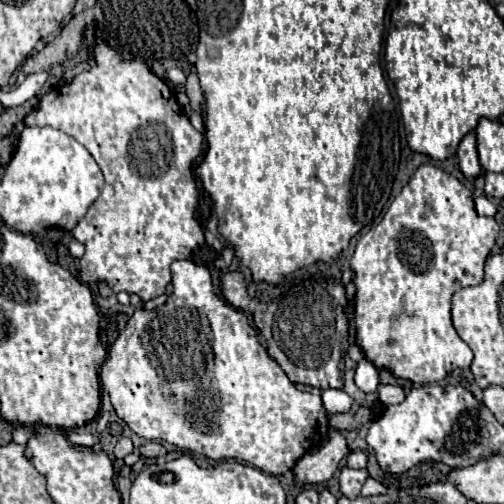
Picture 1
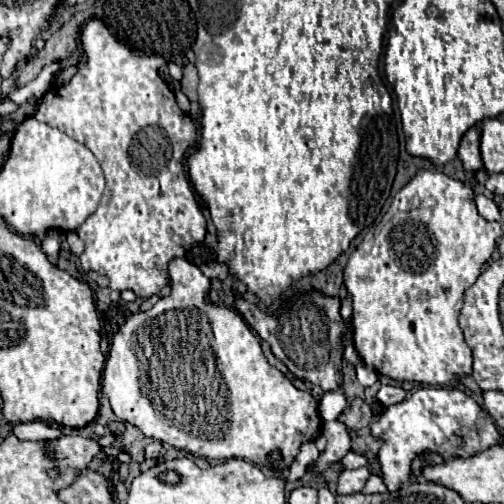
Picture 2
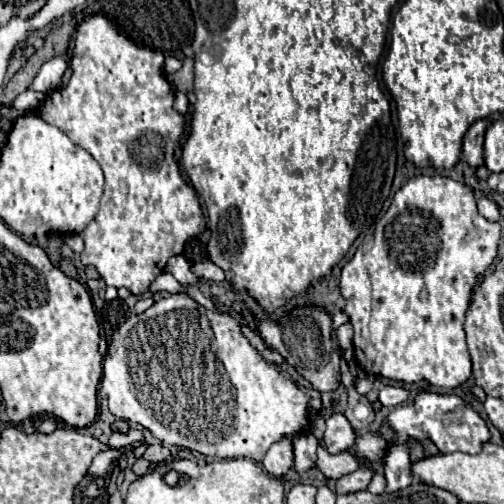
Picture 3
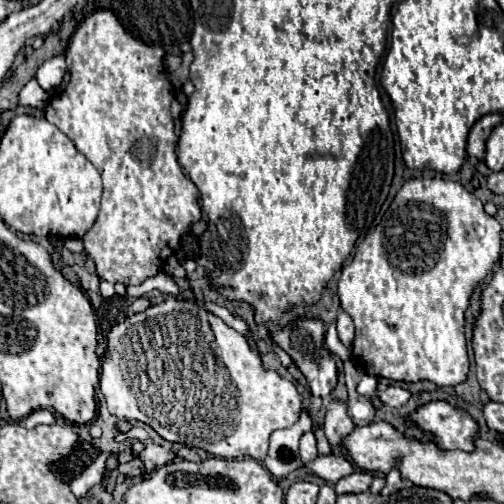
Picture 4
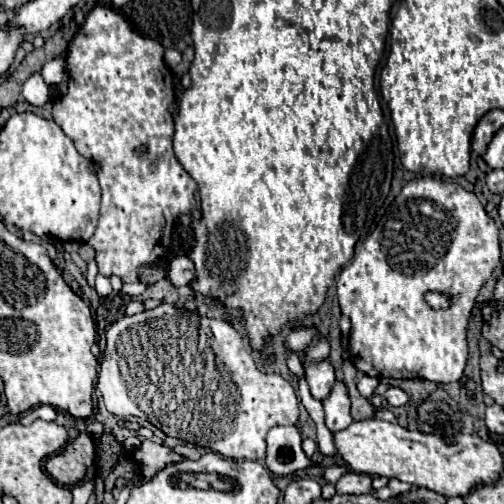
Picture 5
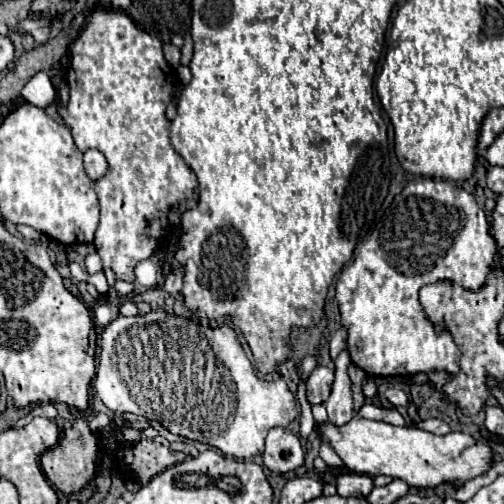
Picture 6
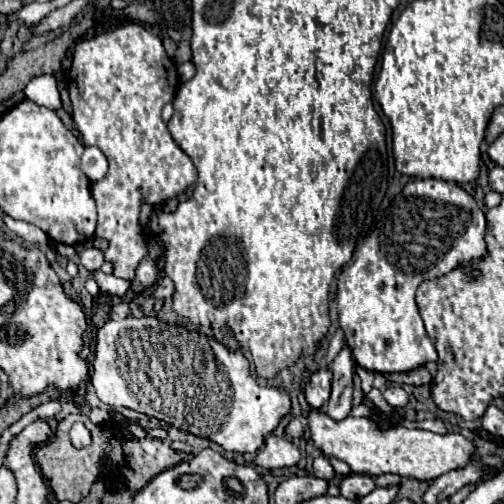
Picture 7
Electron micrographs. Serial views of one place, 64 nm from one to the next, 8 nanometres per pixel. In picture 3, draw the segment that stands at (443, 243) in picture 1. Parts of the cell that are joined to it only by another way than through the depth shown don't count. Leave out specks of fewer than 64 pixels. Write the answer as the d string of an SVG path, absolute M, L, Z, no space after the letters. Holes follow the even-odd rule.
M422 174L422 176L412 178L408 184L404 184L394 194L392 204L390 204L388 212L384 214L384 218L376 224L374 234L365 236L362 244L356 248L354 256L342 268L340 292L346 298L346 312L350 316L350 324L354 326L354 356L356 356L358 366L362 370L374 374L374 376L384 376L384 378L390 378L390 380L400 380L400 382L410 382L410 384L426 380L432 386L440 386L440 388L458 388L458 386L462 386L472 374L470 354L468 354L468 346L466 346L466 338L464 338L464 328L462 328L464 312L468 308L470 294L472 294L472 288L474 288L476 280L486 272L486 268L496 258L498 244L500 244L500 224L498 222L488 222L484 216L478 214L474 192L466 184L460 184L452 178L438 176L438 174L436 176Z

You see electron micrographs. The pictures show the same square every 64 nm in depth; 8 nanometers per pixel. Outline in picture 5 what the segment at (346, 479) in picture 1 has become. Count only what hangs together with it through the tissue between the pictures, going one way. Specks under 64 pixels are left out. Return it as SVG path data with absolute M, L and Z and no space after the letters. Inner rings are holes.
M348 472L336 482L338 494L366 494L372 492L372 476L360 472Z

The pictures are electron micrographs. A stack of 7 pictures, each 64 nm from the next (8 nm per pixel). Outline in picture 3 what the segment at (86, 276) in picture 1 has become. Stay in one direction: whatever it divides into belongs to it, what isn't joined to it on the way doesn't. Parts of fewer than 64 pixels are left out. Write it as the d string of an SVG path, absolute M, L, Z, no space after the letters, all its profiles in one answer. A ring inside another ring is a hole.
M102 14L86 18L77 27L70 66L74 74L68 86L46 94L38 116L44 122L60 128L72 142L88 150L100 164L106 178L100 210L80 232L86 244L80 260L84 266L94 266L106 286L124 286L134 296L144 296L150 292L150 284L164 272L166 262L172 256L182 254L186 242L200 236L206 228L198 194L182 176L176 158L176 150L188 132L188 118L174 108L174 90L162 74L162 52L138 48L134 42L124 38Z

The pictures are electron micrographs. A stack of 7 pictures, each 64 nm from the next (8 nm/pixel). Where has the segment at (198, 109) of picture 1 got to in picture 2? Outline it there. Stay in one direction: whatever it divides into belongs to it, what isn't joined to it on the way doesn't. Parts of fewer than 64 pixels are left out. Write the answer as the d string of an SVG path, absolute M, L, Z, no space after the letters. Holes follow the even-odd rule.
M188 64L184 68L184 76L182 76L182 82L180 82L180 90L190 98L190 102L196 102L198 100L196 88L198 88L198 74L196 74L194 64Z

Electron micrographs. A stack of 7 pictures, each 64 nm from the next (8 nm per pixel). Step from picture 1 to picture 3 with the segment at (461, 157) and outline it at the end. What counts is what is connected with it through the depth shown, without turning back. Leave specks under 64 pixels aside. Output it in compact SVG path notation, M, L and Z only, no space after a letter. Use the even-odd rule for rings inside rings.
M478 120L474 122L466 136L464 136L464 144L462 144L462 154L468 162L470 168L478 168L484 164L484 158L482 158L482 144L484 144L484 130L488 126L488 120Z

